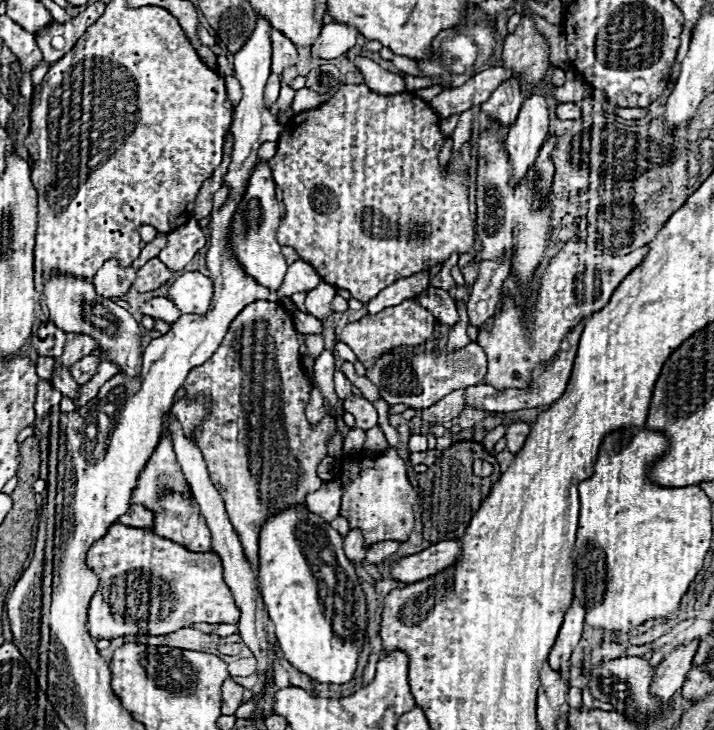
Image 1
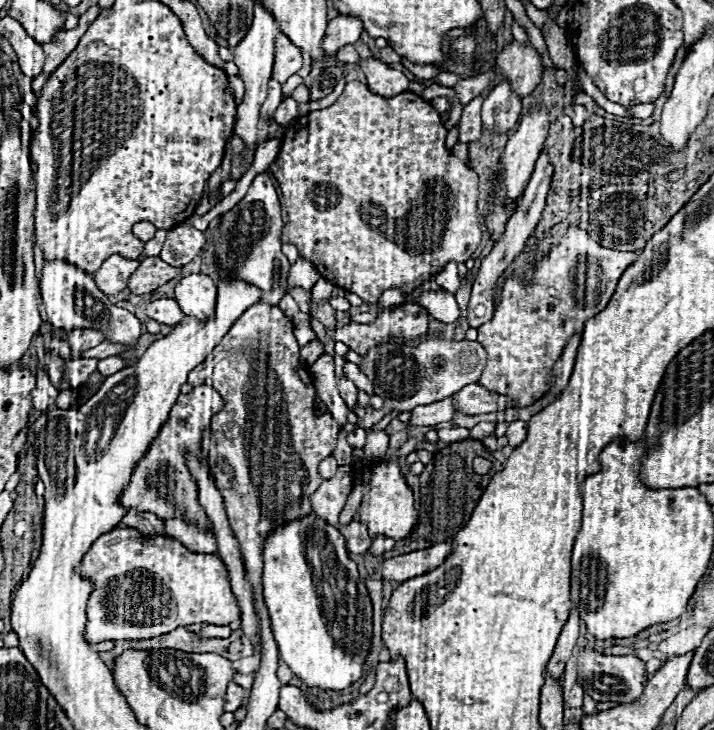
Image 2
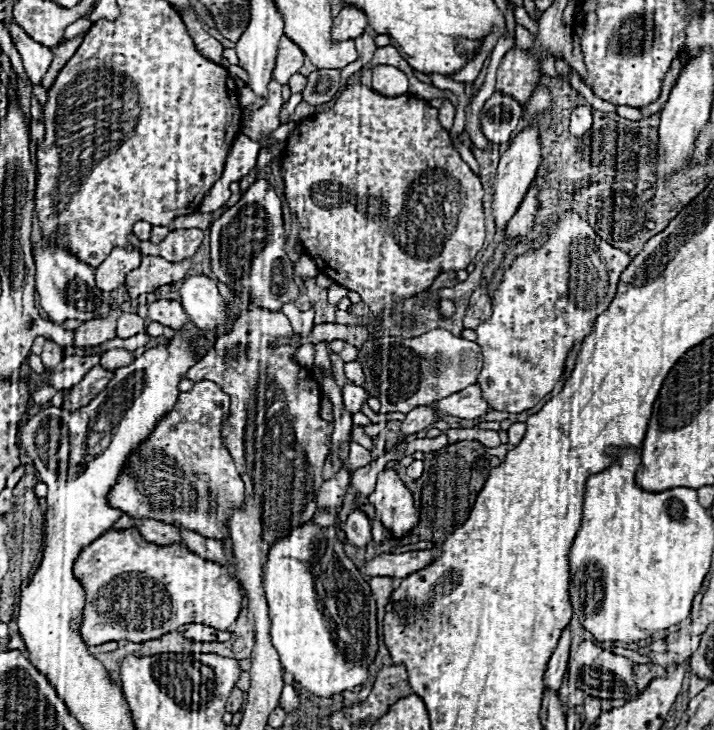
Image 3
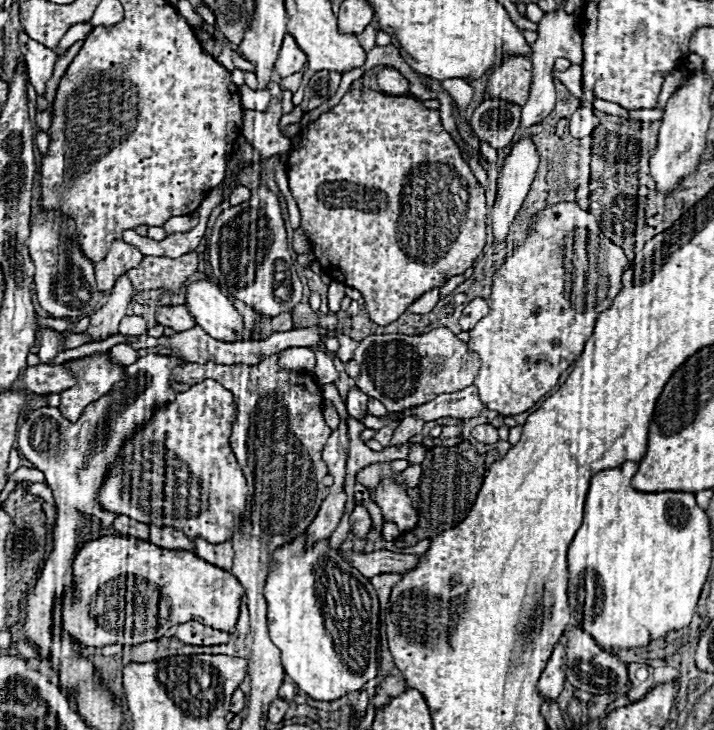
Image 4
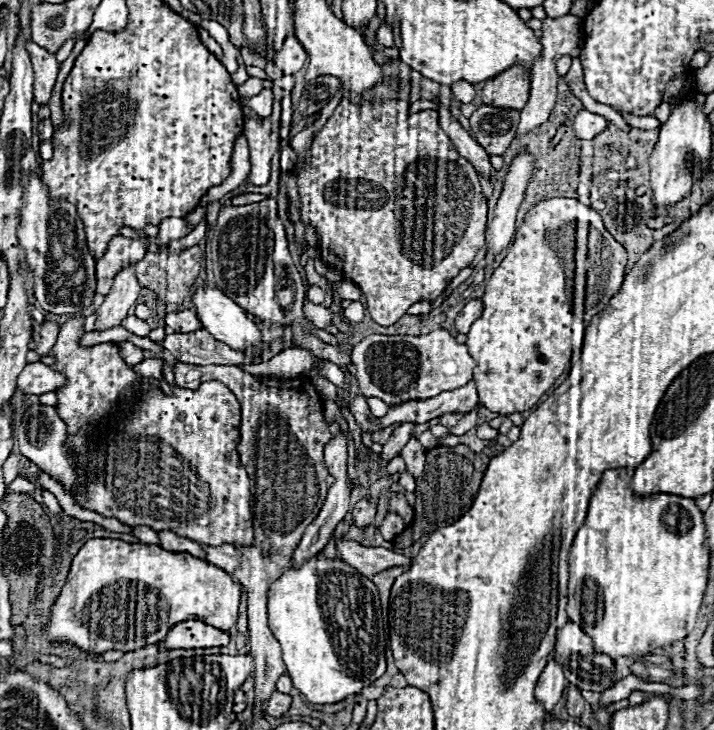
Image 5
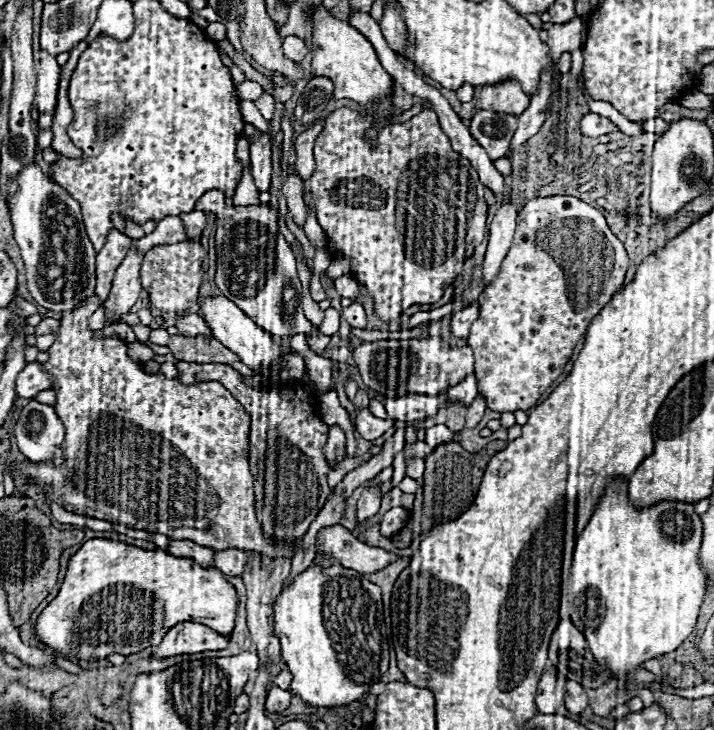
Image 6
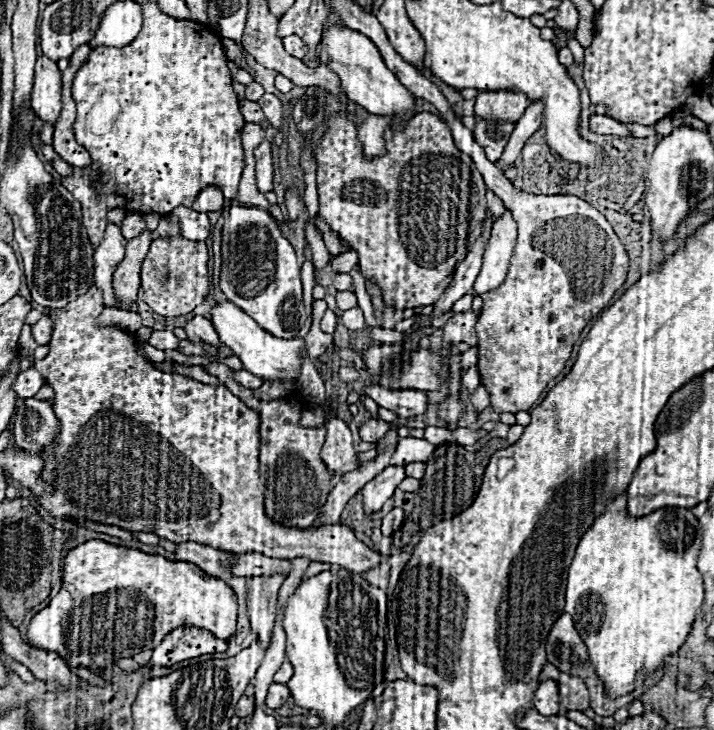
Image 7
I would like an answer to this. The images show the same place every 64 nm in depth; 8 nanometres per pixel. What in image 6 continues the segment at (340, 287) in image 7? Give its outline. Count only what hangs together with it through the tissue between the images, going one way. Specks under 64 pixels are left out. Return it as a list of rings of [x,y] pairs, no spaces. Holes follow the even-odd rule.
[[[342,276],[334,282],[334,288],[336,292],[342,296],[342,298],[352,298],[352,300],[358,300],[360,296],[360,284],[352,278],[352,276]]]

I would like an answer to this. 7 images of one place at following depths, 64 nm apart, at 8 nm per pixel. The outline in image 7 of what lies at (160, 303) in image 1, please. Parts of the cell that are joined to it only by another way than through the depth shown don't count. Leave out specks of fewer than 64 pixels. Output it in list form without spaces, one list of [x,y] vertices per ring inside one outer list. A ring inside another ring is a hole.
[[[194,316],[192,320],[188,320],[184,326],[184,332],[186,332],[186,338],[190,342],[206,342],[206,344],[220,346],[220,338],[216,336],[212,322],[204,316]]]

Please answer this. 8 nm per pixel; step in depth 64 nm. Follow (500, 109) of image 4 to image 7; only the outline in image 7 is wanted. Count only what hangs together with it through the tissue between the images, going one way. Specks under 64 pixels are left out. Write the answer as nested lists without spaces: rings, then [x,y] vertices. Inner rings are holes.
[[[478,118],[476,126],[474,126],[474,140],[484,148],[488,160],[498,162],[508,138],[514,130],[514,122],[502,122],[496,118]]]

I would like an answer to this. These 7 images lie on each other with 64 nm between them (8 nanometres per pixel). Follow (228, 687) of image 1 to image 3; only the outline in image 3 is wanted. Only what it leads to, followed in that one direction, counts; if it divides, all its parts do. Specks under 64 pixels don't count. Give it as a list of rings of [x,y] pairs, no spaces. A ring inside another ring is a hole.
[[[234,686],[232,692],[230,692],[230,696],[228,696],[228,702],[226,702],[226,712],[232,712],[232,714],[240,712],[242,702],[244,702],[244,692]]]

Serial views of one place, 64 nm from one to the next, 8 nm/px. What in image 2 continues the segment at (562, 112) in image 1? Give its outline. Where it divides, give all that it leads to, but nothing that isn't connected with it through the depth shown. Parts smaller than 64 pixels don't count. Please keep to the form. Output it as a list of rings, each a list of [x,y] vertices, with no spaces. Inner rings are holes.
[[[572,104],[572,106],[566,106],[566,108],[564,108],[564,114],[572,118],[574,126],[582,126],[582,124],[586,122],[586,118],[588,118],[588,112],[586,112],[586,108],[584,108],[584,106],[576,106],[576,104]]]

